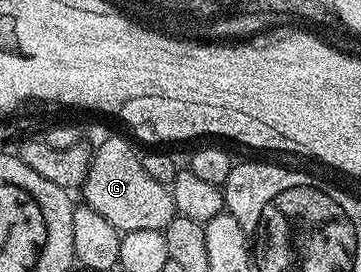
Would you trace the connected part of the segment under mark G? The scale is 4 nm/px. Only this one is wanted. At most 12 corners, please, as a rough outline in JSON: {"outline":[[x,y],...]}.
{"outline":[[122,136],[93,149],[80,195],[122,234],[162,232],[169,187]]}

